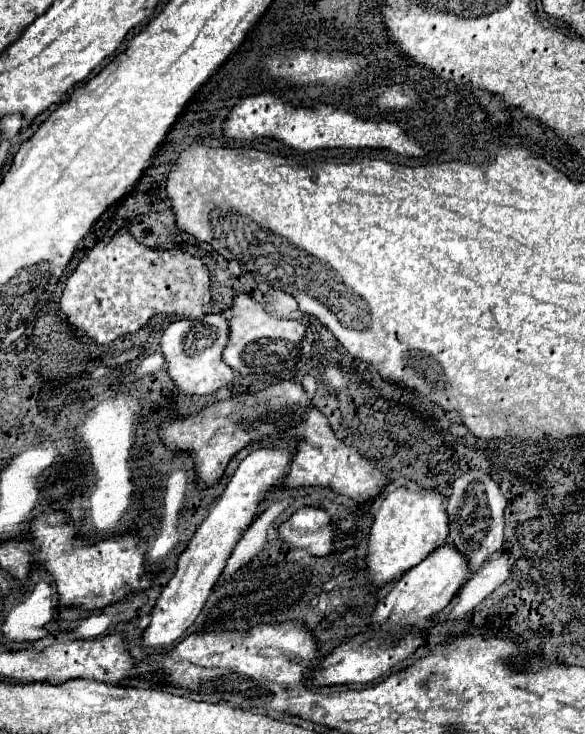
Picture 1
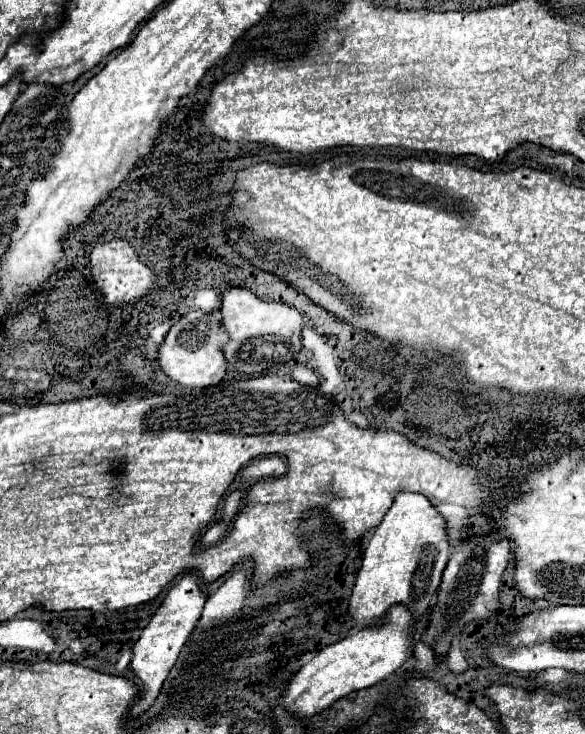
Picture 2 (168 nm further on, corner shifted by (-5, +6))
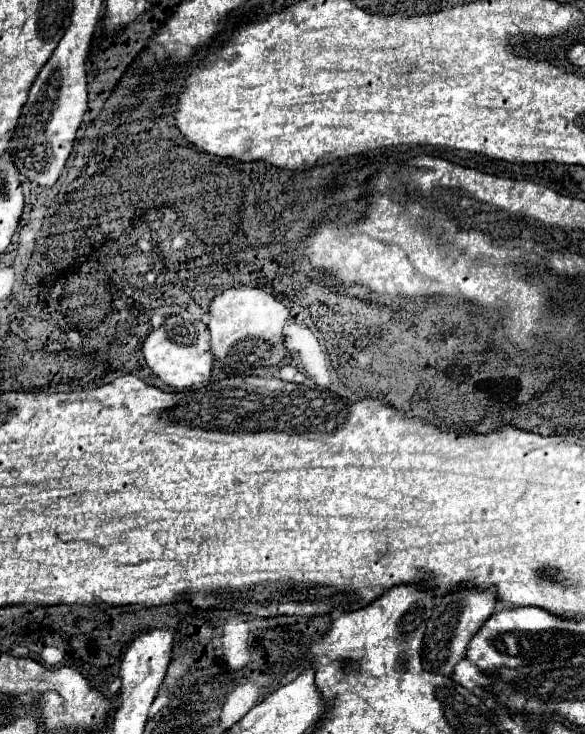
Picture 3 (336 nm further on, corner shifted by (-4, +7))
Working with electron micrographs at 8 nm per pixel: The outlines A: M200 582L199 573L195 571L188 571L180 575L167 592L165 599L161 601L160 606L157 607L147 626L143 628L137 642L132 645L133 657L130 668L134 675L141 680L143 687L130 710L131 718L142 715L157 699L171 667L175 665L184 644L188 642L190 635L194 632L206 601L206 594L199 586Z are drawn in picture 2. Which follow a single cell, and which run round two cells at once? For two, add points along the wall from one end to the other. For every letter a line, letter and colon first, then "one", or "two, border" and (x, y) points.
A: one

